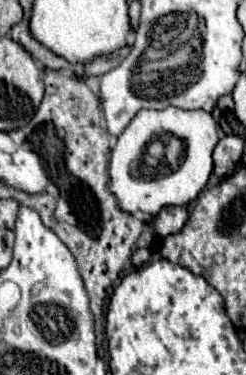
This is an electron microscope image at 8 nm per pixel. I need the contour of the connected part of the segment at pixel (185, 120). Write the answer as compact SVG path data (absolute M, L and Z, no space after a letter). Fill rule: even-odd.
M167 107L161 111L141 109L119 135L117 145L111 151L107 177L109 191L115 195L117 205L125 213L151 213L157 215L163 207L169 205L187 205L197 199L201 189L207 185L213 169L211 153L219 141L219 125L211 113L197 109L187 111L179 107ZM157 135L175 135L179 137L183 149L177 159L167 159L165 163L143 163L147 145Z

